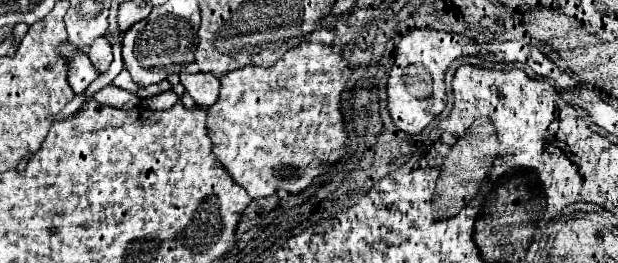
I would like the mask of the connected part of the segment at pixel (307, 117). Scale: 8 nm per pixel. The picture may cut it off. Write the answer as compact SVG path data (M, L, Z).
M304 40L270 68L248 66L220 78L220 96L210 106L208 132L214 142L214 154L252 198L270 196L278 188L298 194L324 172L322 166L326 162L336 162L344 156L348 144L340 114L340 92L346 88L348 76L350 66L340 54L332 52L326 44Z

